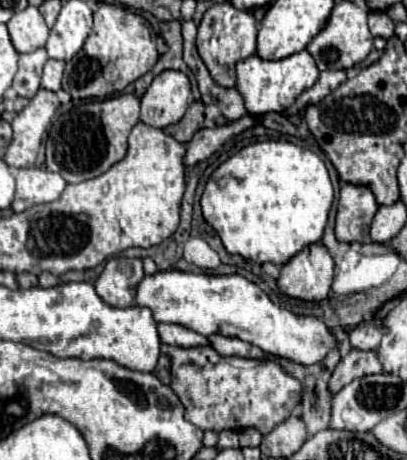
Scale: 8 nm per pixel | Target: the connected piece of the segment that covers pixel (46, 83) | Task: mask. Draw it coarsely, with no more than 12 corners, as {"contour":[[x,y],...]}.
{"contour":[[49,60],[43,68],[41,88],[61,88],[65,62]]}

